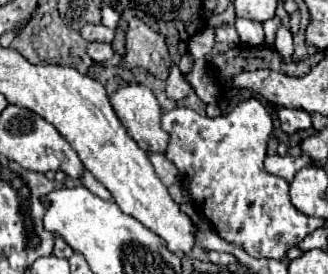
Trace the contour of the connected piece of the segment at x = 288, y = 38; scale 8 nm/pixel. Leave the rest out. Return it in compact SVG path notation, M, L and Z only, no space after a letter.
M282 25L282 27L278 29L274 47L276 47L278 53L284 57L284 61L292 61L292 49L294 49L294 45L292 45L292 33L288 31L288 27Z

